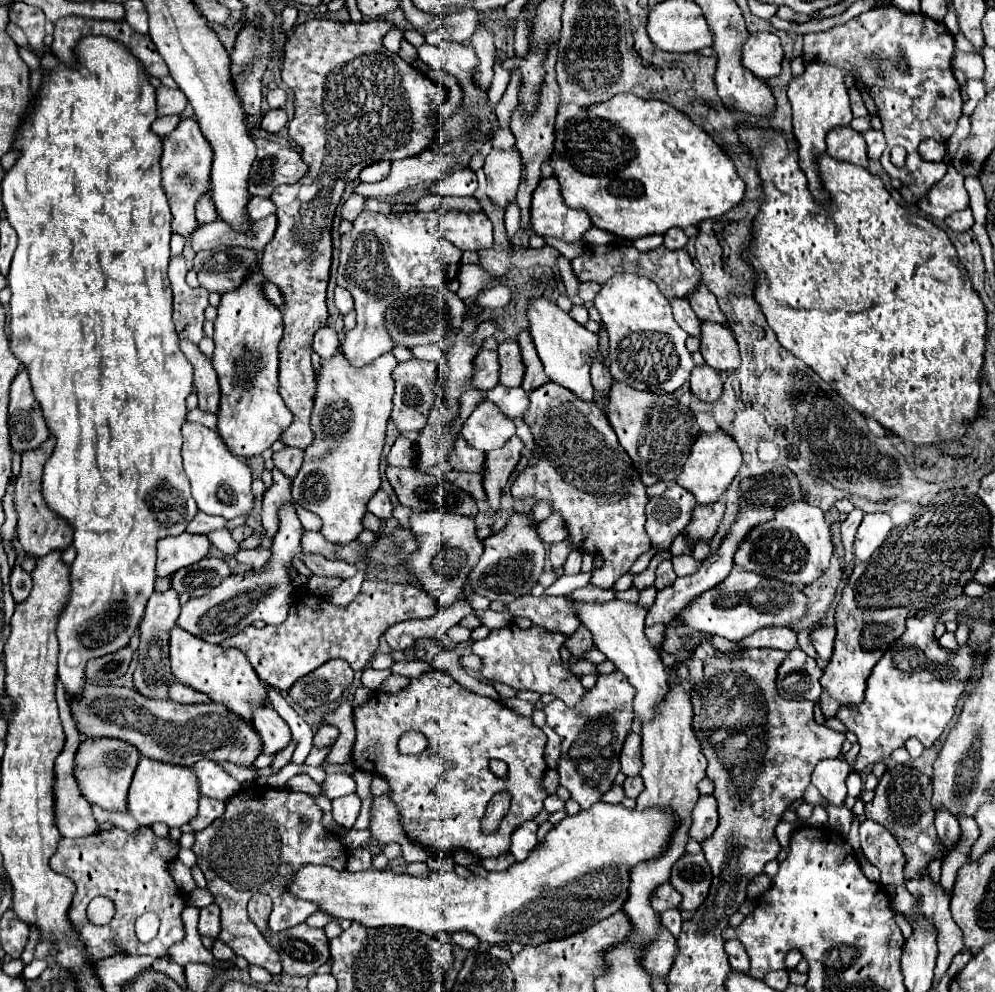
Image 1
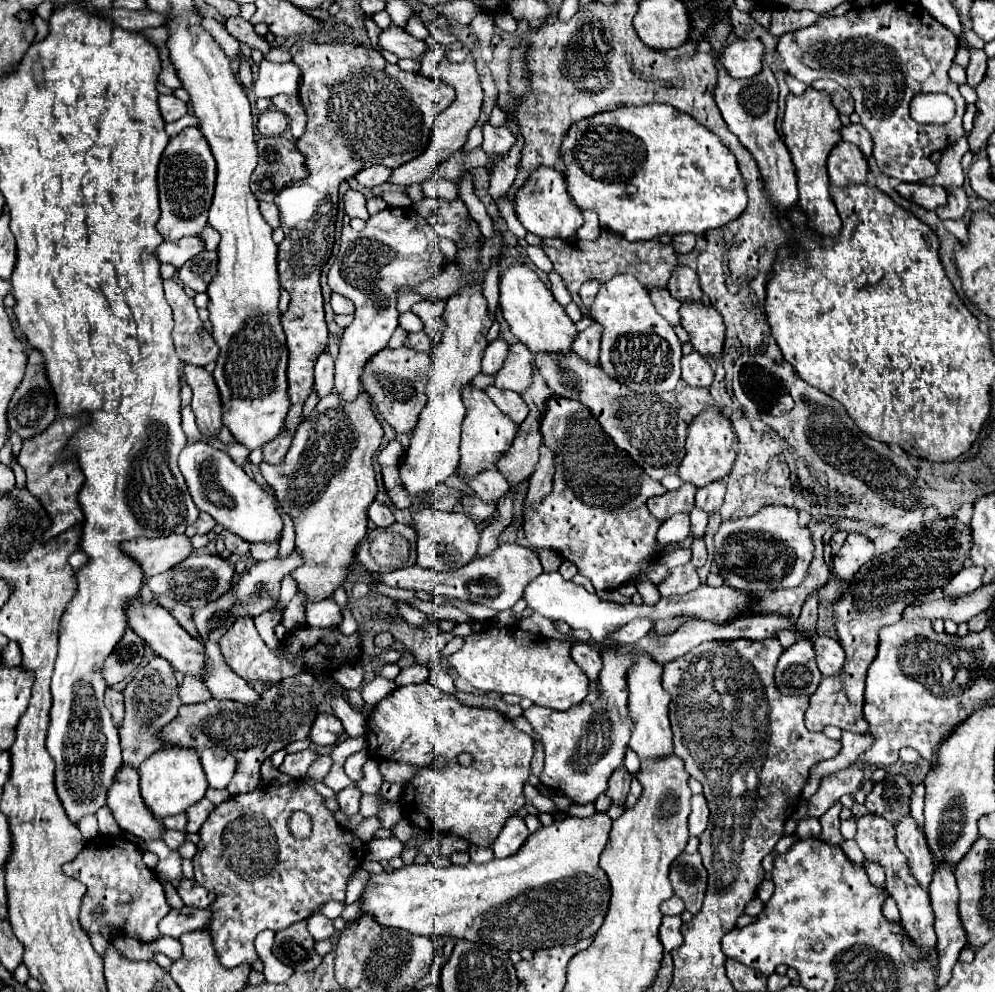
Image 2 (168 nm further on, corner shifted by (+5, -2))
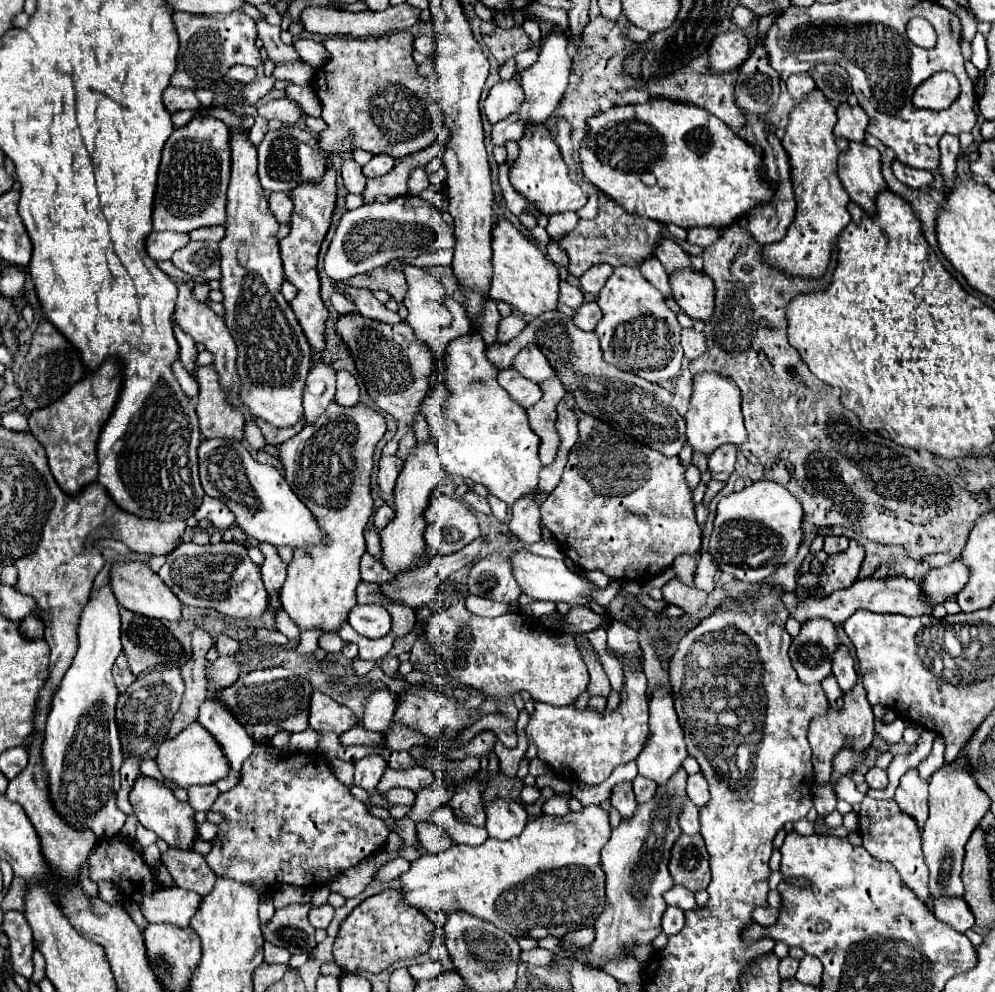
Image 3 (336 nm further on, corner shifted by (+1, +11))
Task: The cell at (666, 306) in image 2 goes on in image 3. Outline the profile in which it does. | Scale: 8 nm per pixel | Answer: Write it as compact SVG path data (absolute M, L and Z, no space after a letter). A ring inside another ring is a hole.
M652 257L652 259L646 259L646 263L642 263L642 267L640 267L640 271L642 271L642 275L668 299L668 297L672 297L672 289L670 289L670 279L668 279L668 275L666 275L666 271L664 271L664 267L662 267L662 263L658 263L658 259L656 257Z

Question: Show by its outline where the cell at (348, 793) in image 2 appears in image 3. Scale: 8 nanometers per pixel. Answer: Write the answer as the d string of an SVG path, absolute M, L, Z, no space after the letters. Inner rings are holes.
M368 755L368 757L360 759L360 761L356 761L354 767L356 767L356 771L354 771L354 785L358 785L364 791L372 793L376 789L378 781L380 781L382 773L384 773L386 763L378 755Z

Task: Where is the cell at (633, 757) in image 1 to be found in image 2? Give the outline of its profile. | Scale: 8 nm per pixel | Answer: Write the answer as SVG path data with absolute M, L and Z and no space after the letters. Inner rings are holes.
M624 766L618 768L612 774L610 786L606 790L606 796L612 800L612 804L624 804L626 802L626 796L628 796L628 790L630 790L630 782L632 782L632 776L630 776L630 772Z

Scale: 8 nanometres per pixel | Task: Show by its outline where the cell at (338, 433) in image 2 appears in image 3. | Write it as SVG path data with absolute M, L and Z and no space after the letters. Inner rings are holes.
M336 401L318 417L316 423L304 427L298 435L278 445L278 461L284 469L284 477L294 491L294 495L312 511L318 529L324 535L324 543L312 549L294 549L294 557L288 565L288 577L280 591L280 601L292 621L304 629L322 627L324 631L338 631L346 621L350 607L356 605L356 585L360 583L360 559L366 553L364 529L372 515L372 497L370 497L370 473L372 473L372 455L376 443L386 433L386 421L380 413L370 409L364 403L354 407L342 407Z

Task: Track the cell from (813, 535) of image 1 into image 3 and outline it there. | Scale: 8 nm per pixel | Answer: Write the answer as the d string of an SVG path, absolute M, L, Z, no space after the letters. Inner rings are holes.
M754 481L750 487L720 499L718 513L714 519L714 531L710 537L710 555L718 563L720 571L730 573L744 583L762 583L778 567L790 563L796 557L804 537L802 519L804 519L802 505L786 487L772 481Z

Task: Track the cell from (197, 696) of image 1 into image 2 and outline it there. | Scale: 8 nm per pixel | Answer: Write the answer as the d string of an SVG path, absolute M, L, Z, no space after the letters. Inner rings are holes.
M186 676L184 682L180 684L180 700L182 704L196 704L196 702L206 702L210 700L212 694L206 688L202 678L194 678L194 676Z

